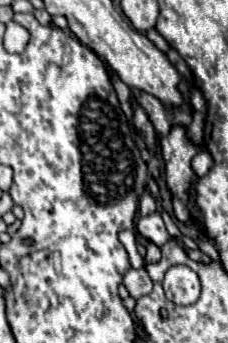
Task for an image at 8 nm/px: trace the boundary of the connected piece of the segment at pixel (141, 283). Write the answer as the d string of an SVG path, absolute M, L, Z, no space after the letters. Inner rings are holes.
M145 268L129 270L123 276L123 286L129 290L129 294L133 298L141 298L141 296L145 296L145 294L149 294L153 290L153 282L149 274L145 272Z

